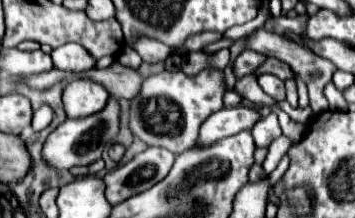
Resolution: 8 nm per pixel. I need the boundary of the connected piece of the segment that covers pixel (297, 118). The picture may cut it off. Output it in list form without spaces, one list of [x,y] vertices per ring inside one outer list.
[[[285,100],[278,102],[278,107],[288,113],[288,115],[291,117],[292,120],[295,122],[299,122],[302,124],[309,124],[311,122],[311,119],[315,117],[315,114],[313,113],[310,106],[302,108],[293,108],[291,105]]]

